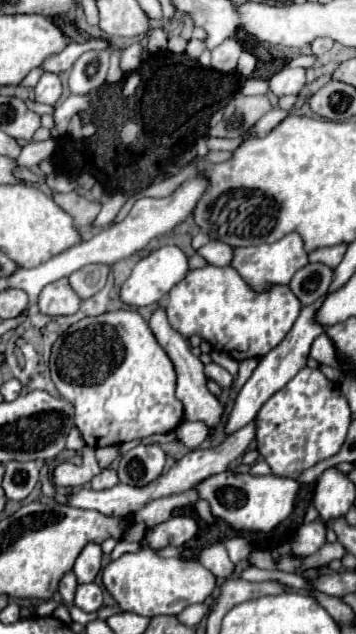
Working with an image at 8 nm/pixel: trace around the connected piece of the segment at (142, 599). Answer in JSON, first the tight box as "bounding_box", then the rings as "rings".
{"bounding_box":[103,549,215,617],"rings":[[[139,549],[137,553],[123,553],[103,569],[103,585],[123,611],[143,617],[177,615],[187,605],[203,603],[215,589],[215,577],[197,561],[179,561],[157,555],[153,549]]]}

